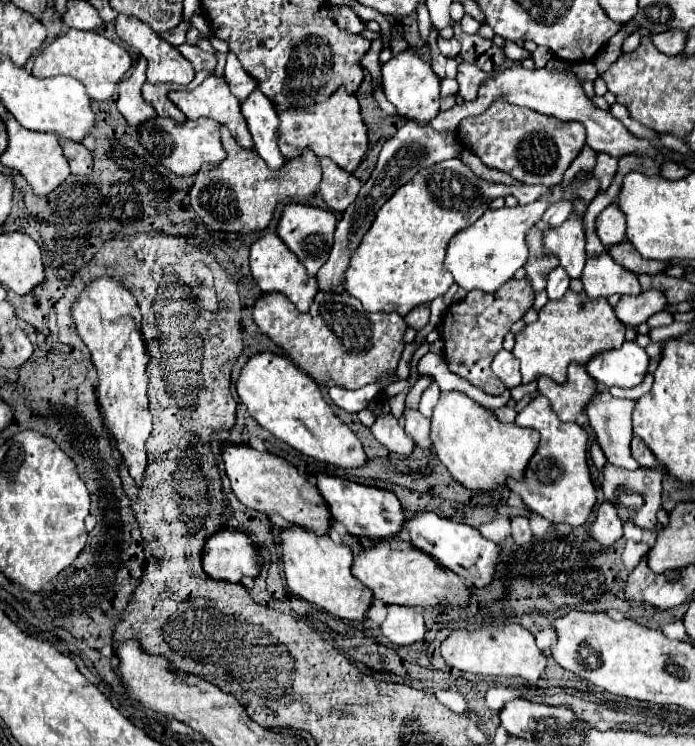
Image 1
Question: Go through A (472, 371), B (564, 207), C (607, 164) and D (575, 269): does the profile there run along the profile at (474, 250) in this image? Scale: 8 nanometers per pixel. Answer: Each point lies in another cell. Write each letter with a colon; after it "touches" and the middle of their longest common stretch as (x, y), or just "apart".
A: touches (490, 292)
B: touches (555, 203)
C: touches (597, 180)
D: touches (580, 199)

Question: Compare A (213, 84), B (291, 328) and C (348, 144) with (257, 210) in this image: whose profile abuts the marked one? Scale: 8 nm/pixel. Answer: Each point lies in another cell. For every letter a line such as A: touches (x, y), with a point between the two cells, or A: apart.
A: touches (233, 137)
B: apart
C: touches (302, 152)

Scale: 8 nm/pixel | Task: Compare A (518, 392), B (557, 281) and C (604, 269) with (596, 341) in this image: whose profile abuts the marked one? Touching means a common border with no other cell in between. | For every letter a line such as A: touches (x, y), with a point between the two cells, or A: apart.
A: touches (527, 383)
B: touches (561, 297)
C: touches (593, 298)

